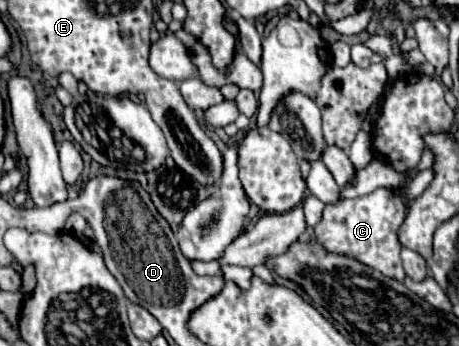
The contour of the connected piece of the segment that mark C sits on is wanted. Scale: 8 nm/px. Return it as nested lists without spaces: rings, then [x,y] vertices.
[[[377,188],[367,196],[341,200],[337,204],[327,204],[321,222],[313,228],[315,232],[313,242],[325,246],[325,250],[329,250],[331,254],[355,258],[365,266],[373,266],[387,278],[403,282],[405,272],[399,258],[401,244],[397,240],[397,228],[401,226],[405,212],[407,210],[401,202],[401,196],[395,196],[387,188]]]

